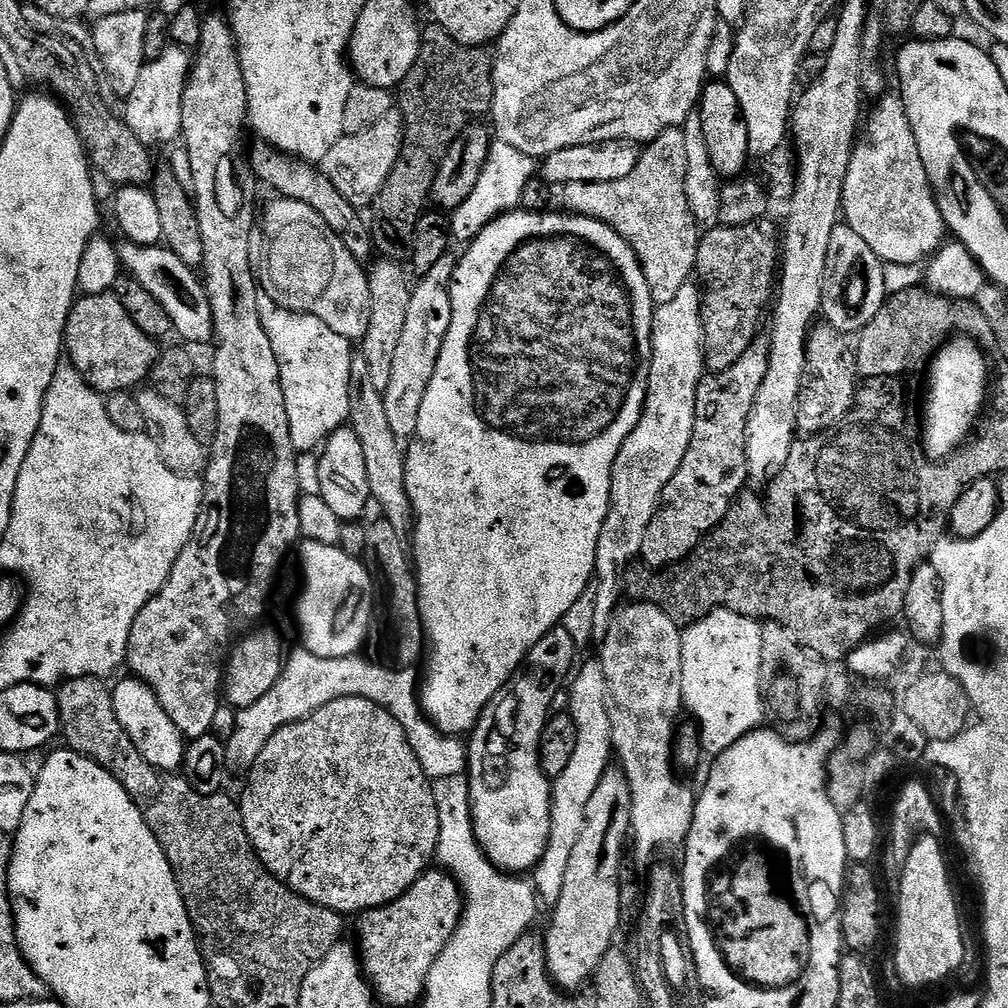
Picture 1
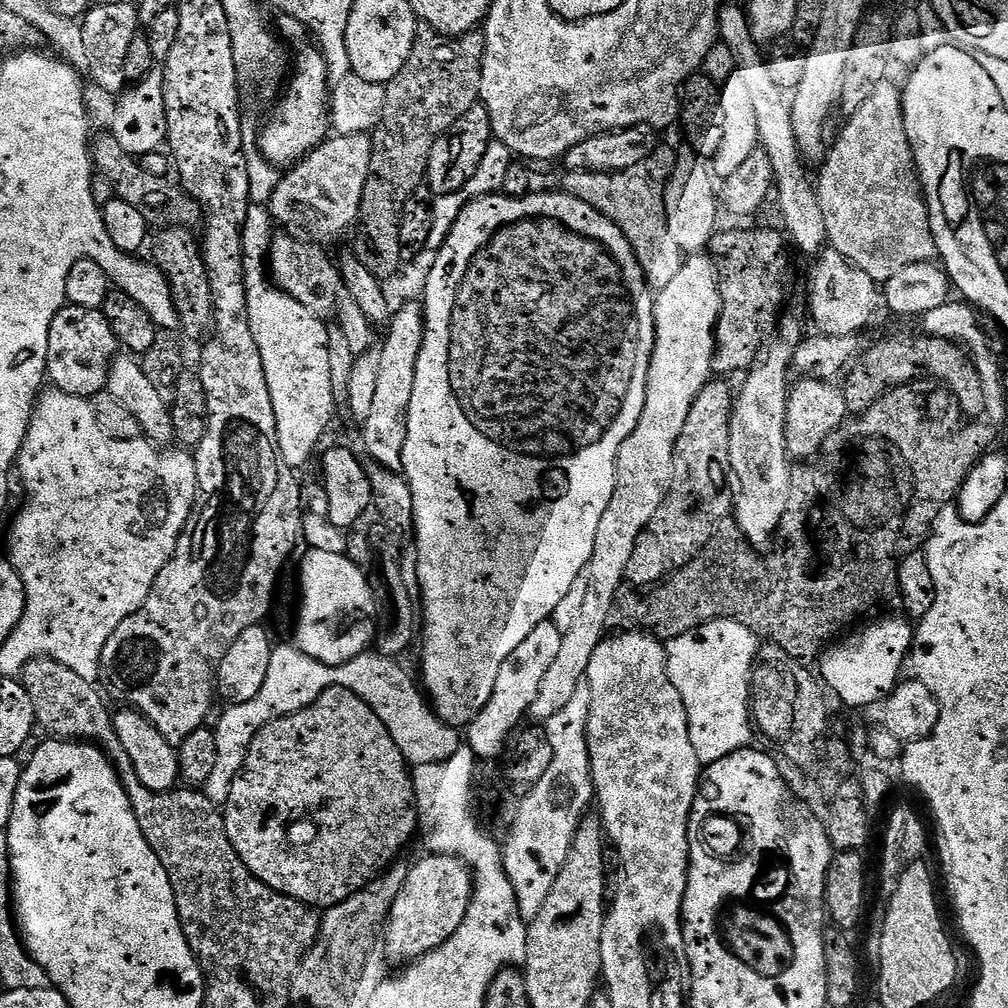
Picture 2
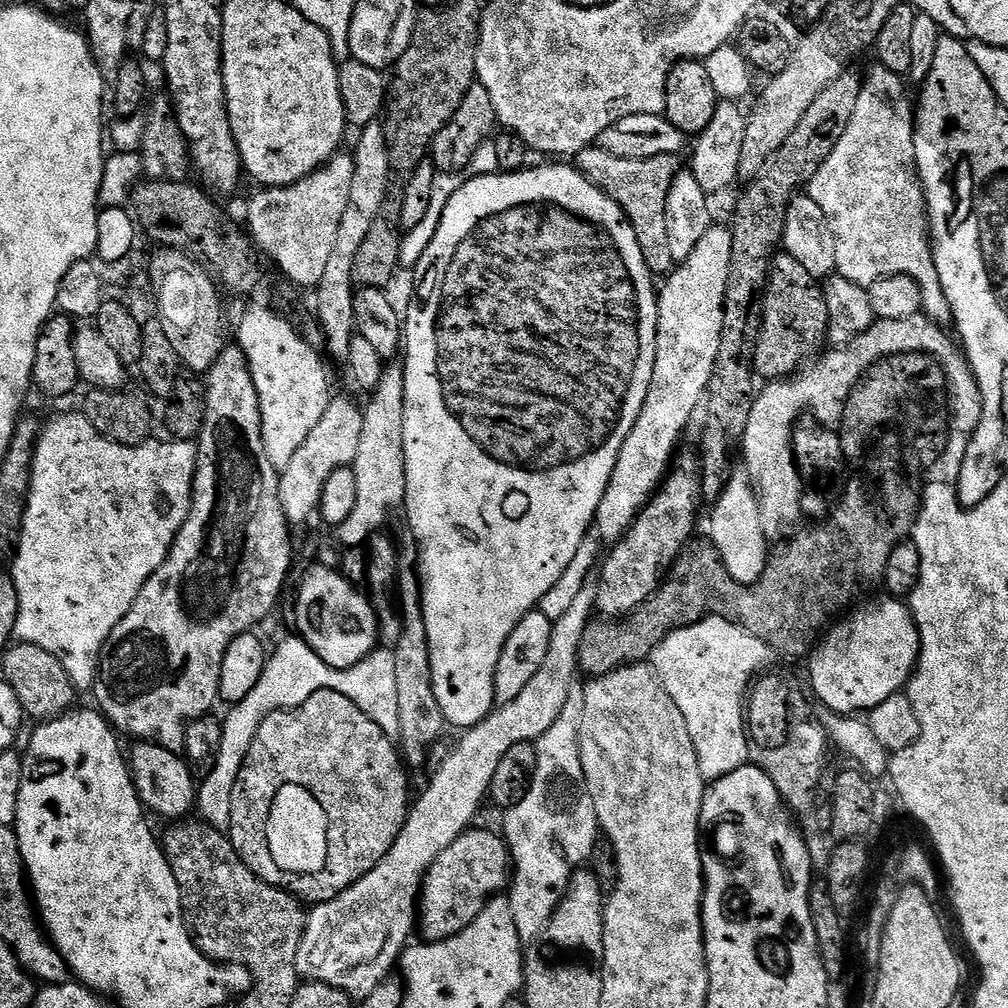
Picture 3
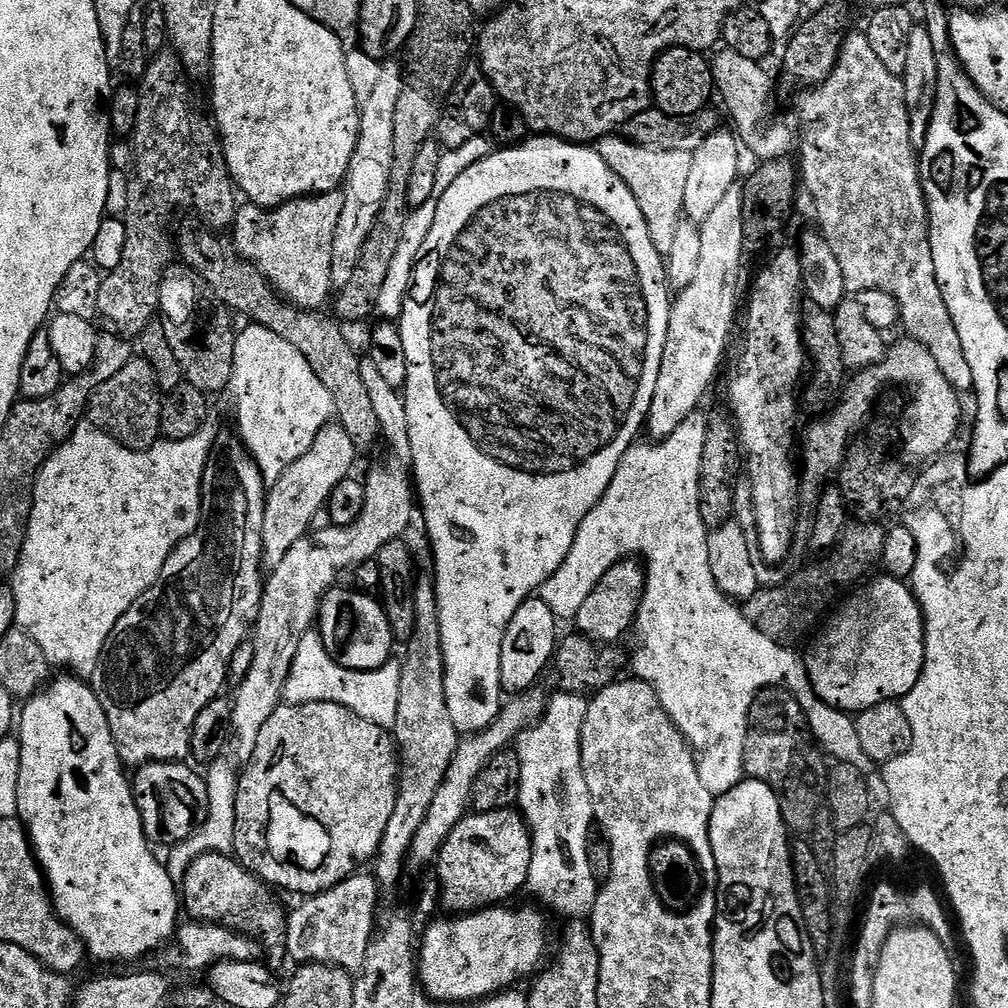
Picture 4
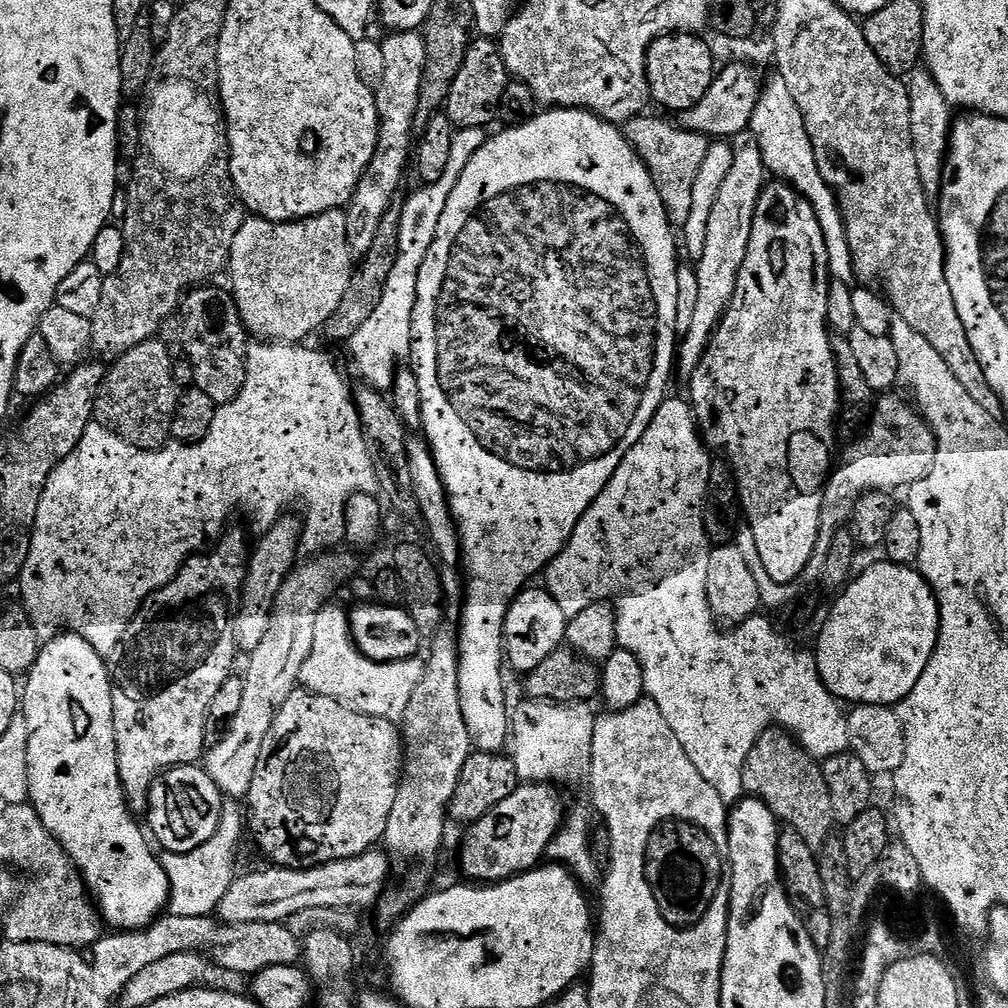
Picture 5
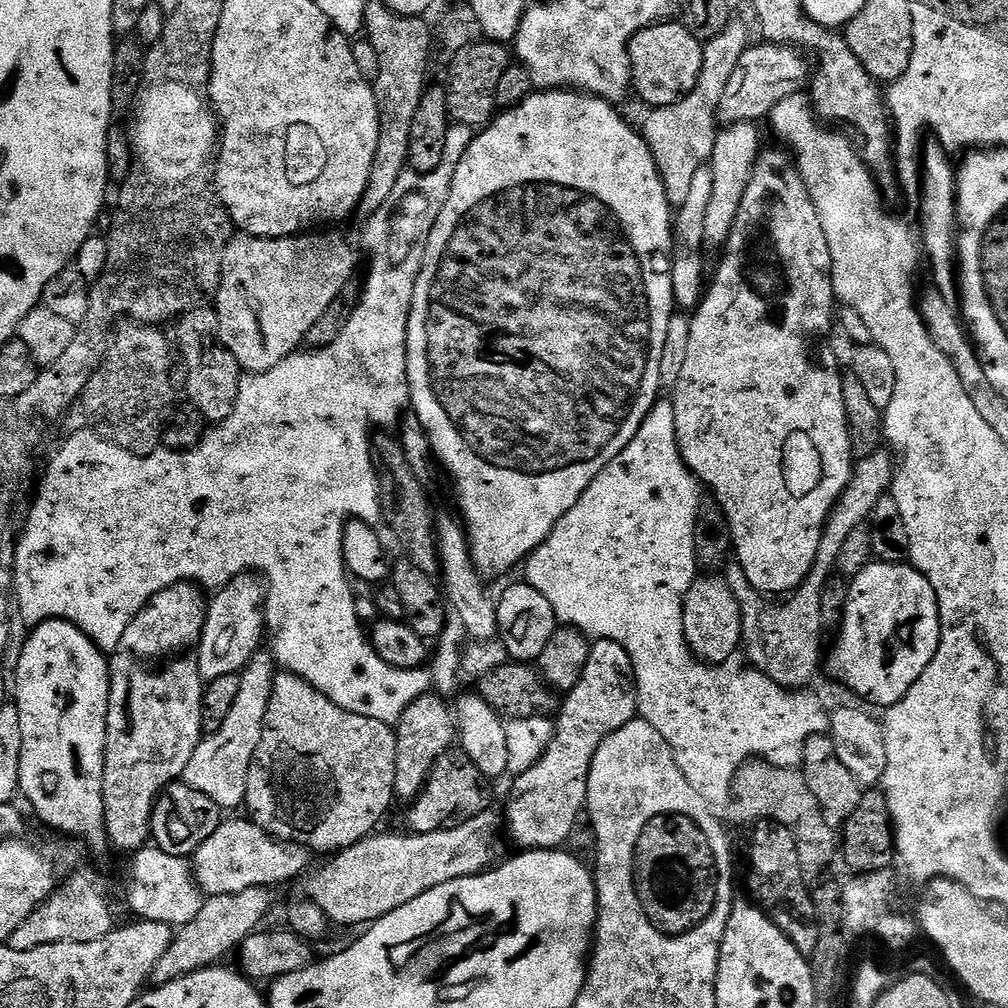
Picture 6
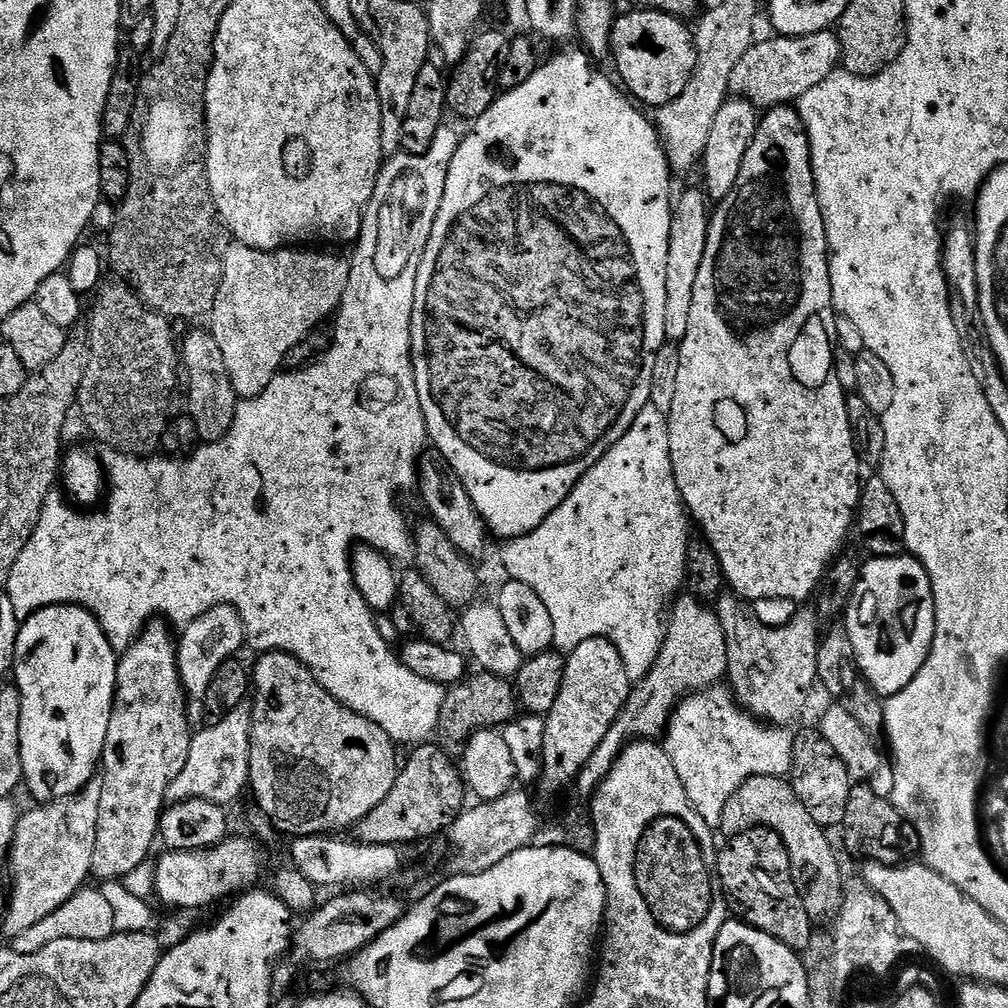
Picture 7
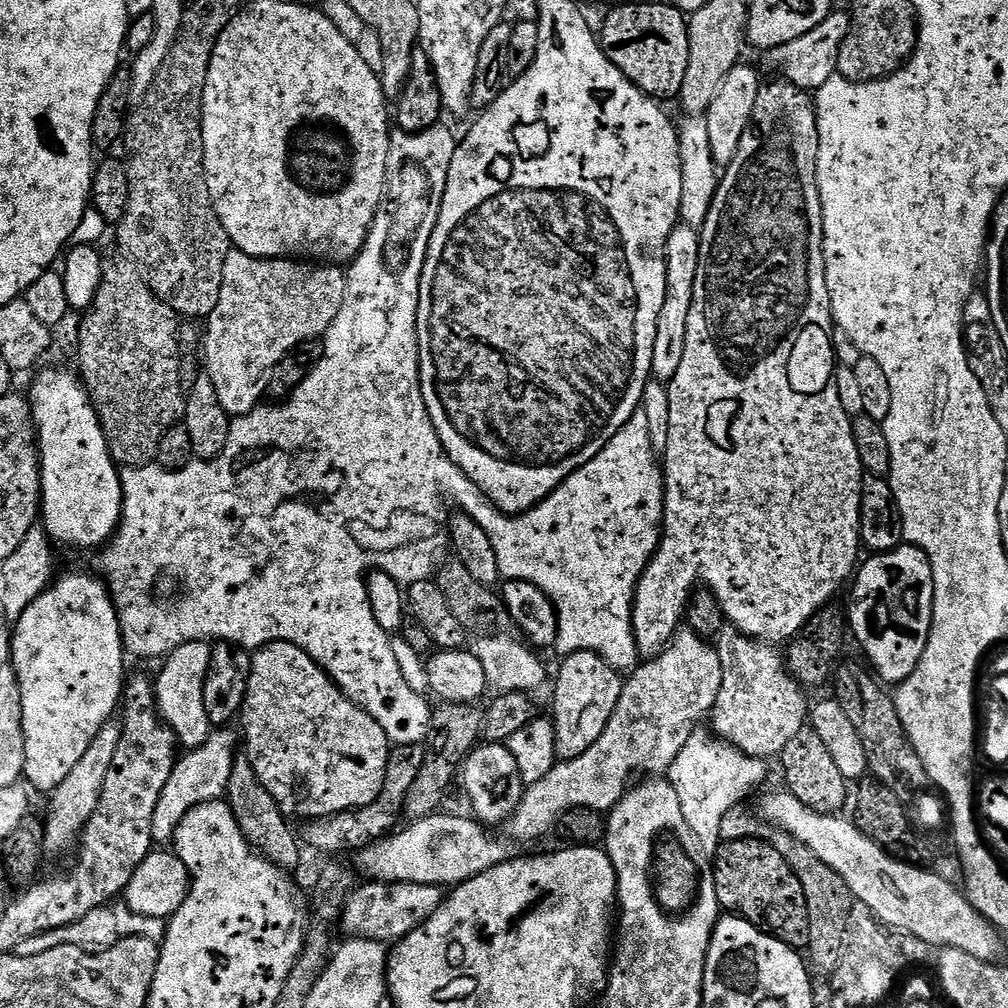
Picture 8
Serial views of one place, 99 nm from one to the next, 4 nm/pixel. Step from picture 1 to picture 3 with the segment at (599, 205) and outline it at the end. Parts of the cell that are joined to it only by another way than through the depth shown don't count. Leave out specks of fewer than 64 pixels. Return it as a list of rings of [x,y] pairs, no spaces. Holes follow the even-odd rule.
[[[598,146],[583,148],[574,158],[574,167],[592,184],[597,184],[612,197],[614,203],[623,210],[627,223],[632,223],[636,231],[636,240],[640,243],[640,252],[652,272],[668,274],[674,268],[670,252],[669,235],[666,232],[666,202],[671,183],[681,171],[676,156],[658,158],[616,158]]]

